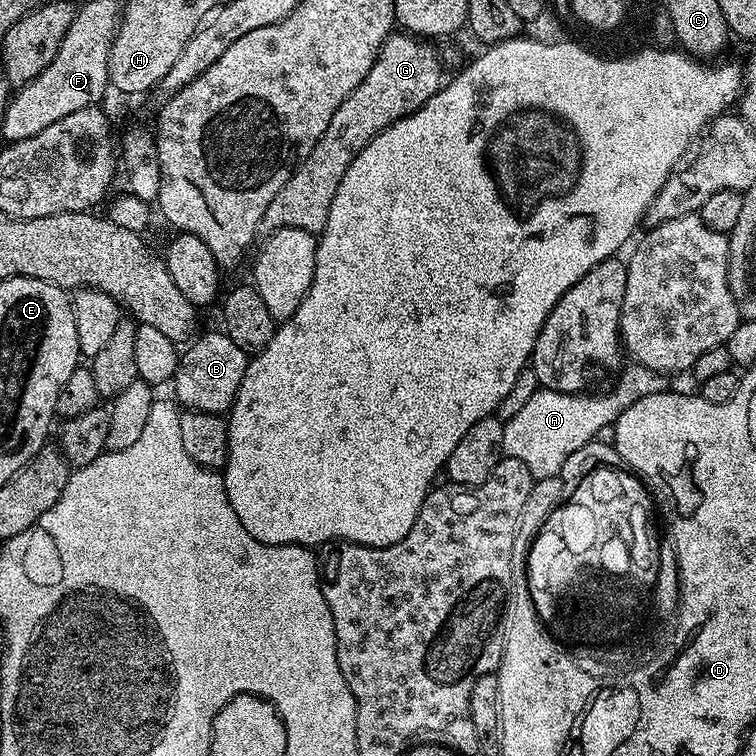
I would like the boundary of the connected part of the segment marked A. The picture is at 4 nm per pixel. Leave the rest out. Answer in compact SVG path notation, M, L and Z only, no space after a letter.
M637 362L629 365L629 368L627 365L615 377L617 380L612 392L604 392L601 396L537 387L536 393L512 417L507 417L503 421L503 455L522 461L526 465L526 470L530 470L533 481L551 476L559 477L563 464L570 454L595 441L603 428L611 429L619 416L627 408L634 406L634 402L638 402L638 398L646 398L650 394L665 391L665 377L661 373Z

